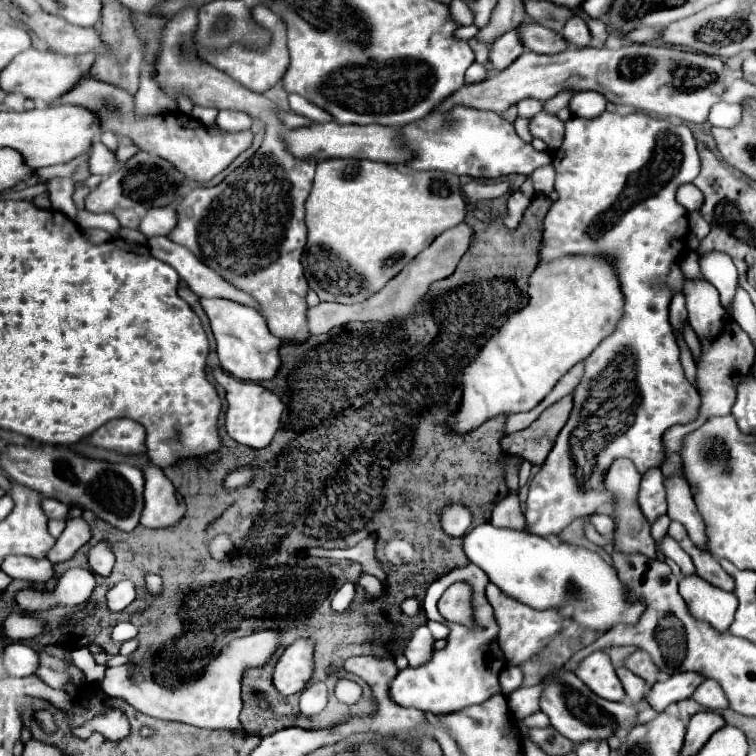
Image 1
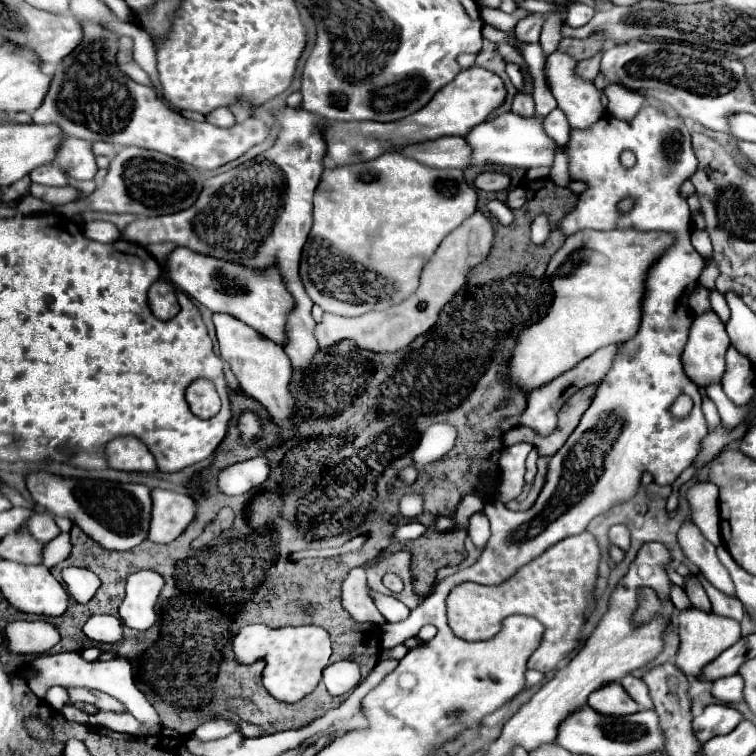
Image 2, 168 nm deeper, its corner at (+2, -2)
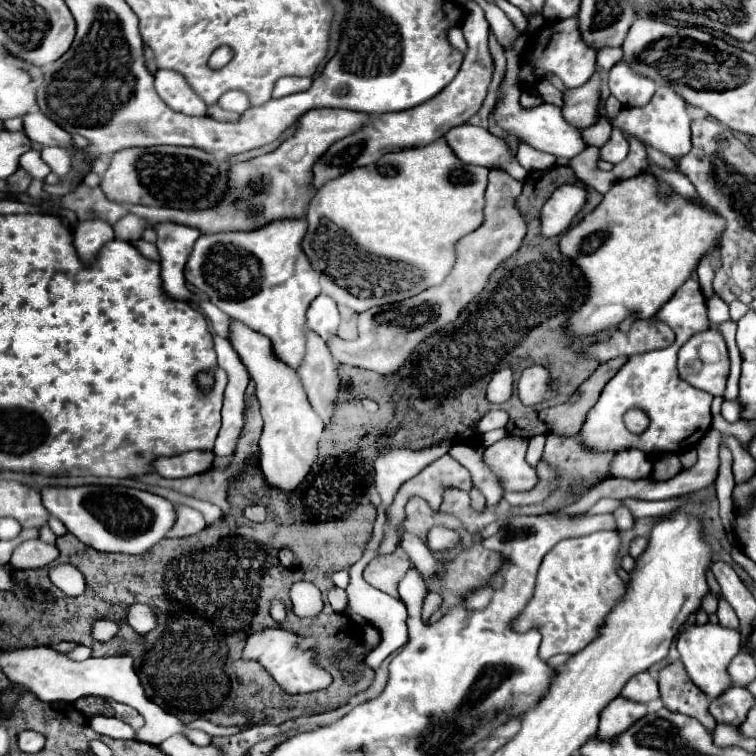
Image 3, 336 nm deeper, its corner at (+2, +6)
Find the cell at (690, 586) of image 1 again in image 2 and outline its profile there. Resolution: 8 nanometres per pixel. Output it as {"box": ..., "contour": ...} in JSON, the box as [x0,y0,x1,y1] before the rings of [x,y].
{"box":[677,609,741,679],"contour":[[[689,609],[689,611],[681,611],[679,613],[679,651],[677,651],[677,667],[699,679],[699,671],[711,663],[711,659],[719,657],[727,647],[731,647],[733,643],[737,643],[741,637],[741,627],[737,621],[727,619],[727,617],[719,617],[713,613],[703,613],[699,609]]]}

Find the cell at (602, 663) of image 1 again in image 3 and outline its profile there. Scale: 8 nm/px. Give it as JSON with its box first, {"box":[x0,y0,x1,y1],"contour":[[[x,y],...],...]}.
{"box":[599,695,647,739],"contour":[[[623,695],[615,697],[603,711],[601,711],[601,721],[599,721],[599,739],[613,739],[619,731],[625,731],[641,719],[647,713],[647,705],[635,703],[631,699],[625,699]]]}

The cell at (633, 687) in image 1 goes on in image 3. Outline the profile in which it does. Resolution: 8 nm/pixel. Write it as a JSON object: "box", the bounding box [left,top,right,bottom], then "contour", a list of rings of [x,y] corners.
{"box":[621,671,659,703],"contour":[[[647,671],[637,673],[637,675],[633,675],[633,677],[625,683],[621,695],[627,697],[627,699],[631,699],[631,701],[637,701],[637,703],[649,703],[649,701],[653,701],[653,699],[659,699],[657,681],[655,681]]]}

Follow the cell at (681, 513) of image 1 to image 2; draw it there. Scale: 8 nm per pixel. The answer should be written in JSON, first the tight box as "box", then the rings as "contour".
{"box":[679,521,737,597],"contour":[[[691,521],[683,523],[683,527],[679,531],[679,543],[681,543],[683,553],[699,567],[701,575],[705,579],[709,579],[709,583],[713,583],[713,587],[717,587],[725,595],[737,597],[729,571],[717,559],[715,545],[709,543]]]}

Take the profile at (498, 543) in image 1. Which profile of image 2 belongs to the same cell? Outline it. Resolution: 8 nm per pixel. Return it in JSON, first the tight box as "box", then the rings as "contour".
{"box":[467,513,491,547],"contour":[[[475,513],[475,515],[471,517],[471,523],[469,523],[469,527],[467,527],[467,533],[469,533],[471,541],[473,541],[477,547],[485,547],[487,541],[489,541],[489,535],[491,535],[487,515]]]}

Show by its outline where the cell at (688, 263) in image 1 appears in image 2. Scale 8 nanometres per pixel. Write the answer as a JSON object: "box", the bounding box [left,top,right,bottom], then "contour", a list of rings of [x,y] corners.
{"box":[689,285,711,315],"contour":[[[697,285],[695,291],[691,293],[689,297],[689,305],[691,305],[691,311],[695,315],[701,315],[701,313],[707,313],[711,311],[711,303],[709,303],[709,289]]]}

